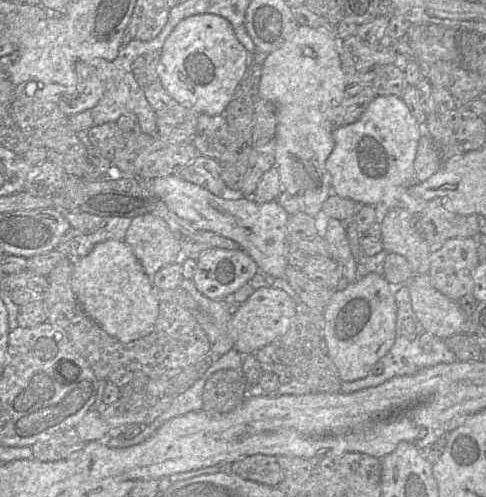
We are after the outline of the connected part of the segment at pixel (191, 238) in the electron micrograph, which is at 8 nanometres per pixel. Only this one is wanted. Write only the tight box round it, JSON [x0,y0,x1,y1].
[150,199,240,260]

